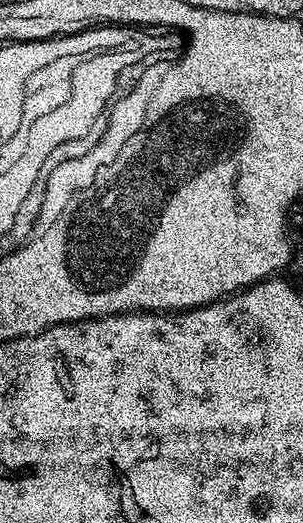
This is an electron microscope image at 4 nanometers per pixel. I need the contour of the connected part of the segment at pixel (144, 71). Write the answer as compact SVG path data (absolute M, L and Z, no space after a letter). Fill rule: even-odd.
M97 19L97 23L85 23L85 31L93 35L97 35L97 31L110 31L113 27L137 31L137 35L145 35L145 39L157 39L157 47L153 47L153 51L145 51L141 59L125 63L125 67L121 67L121 71L113 75L113 87L109 87L109 95L105 95L101 111L93 115L93 123L89 123L89 127L85 127L81 135L73 135L73 139L61 139L61 143L53 143L53 147L49 147L49 155L45 155L45 163L49 163L49 183L53 183L53 175L57 175L61 167L69 167L69 163L81 163L81 159L89 159L93 151L107 145L109 127L113 127L113 115L117 115L117 107L121 107L121 103L125 103L129 95L137 95L145 79L169 79L169 75L181 75L183 57L189 56L193 44L193 34L186 27L181 27L181 23L140 23L138 19Z

